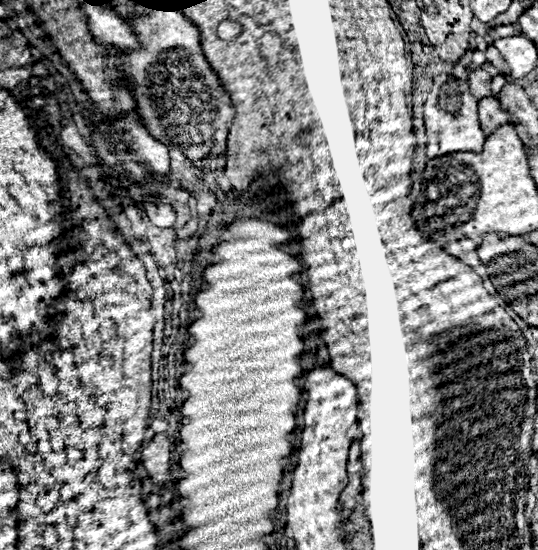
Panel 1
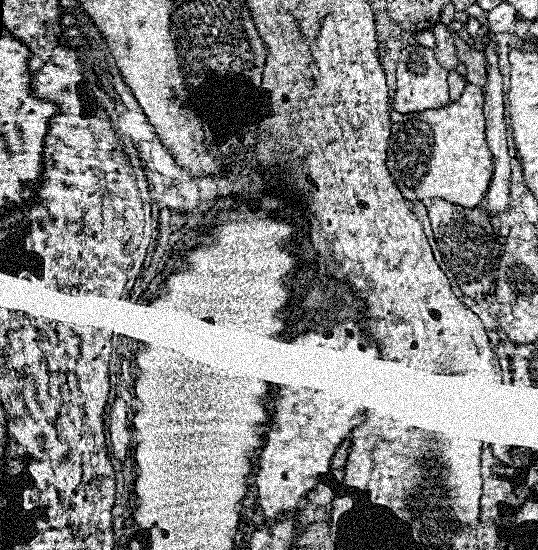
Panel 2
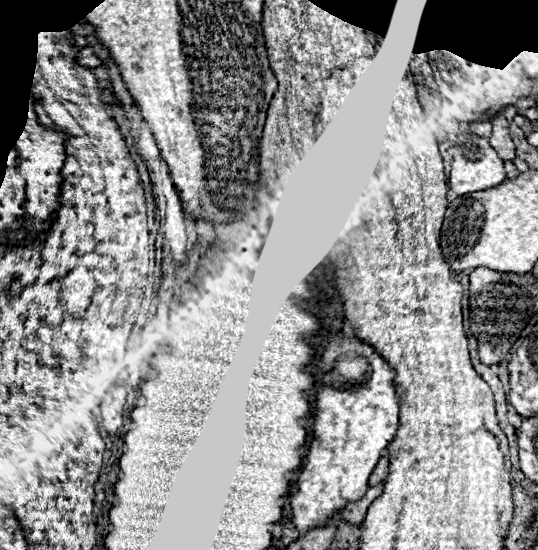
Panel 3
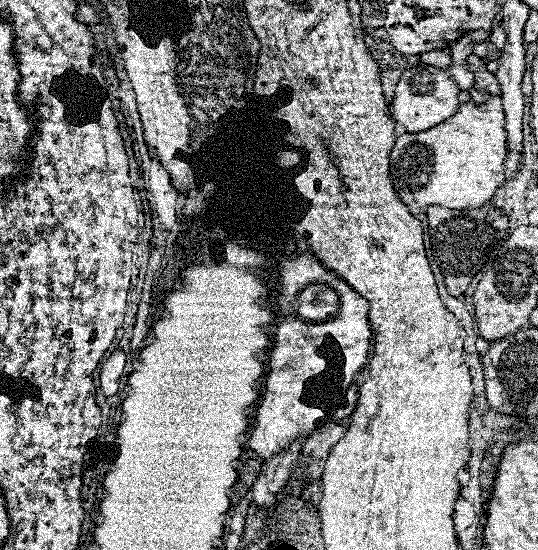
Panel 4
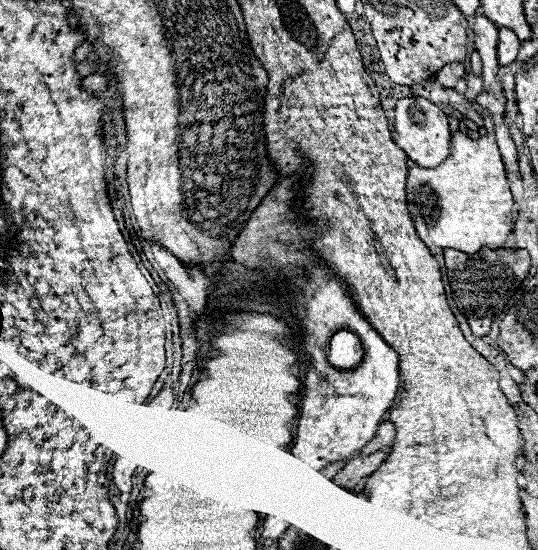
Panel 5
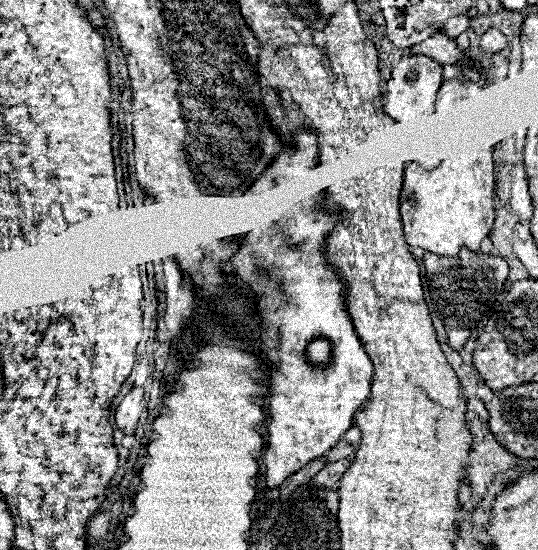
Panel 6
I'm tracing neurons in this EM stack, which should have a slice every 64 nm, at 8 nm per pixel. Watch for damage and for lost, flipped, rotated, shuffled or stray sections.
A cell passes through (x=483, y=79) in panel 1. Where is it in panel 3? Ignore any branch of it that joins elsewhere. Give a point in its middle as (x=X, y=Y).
(x=502, y=142)

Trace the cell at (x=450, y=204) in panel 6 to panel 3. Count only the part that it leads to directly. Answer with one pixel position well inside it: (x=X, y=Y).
(x=501, y=226)

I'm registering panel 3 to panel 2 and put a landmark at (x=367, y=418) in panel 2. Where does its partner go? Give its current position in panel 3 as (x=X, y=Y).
(x=397, y=433)

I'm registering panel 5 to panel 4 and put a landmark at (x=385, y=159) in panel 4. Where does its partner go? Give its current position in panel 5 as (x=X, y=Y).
(x=399, y=189)

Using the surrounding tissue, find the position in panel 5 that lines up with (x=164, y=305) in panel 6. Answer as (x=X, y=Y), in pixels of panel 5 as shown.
(x=181, y=305)

